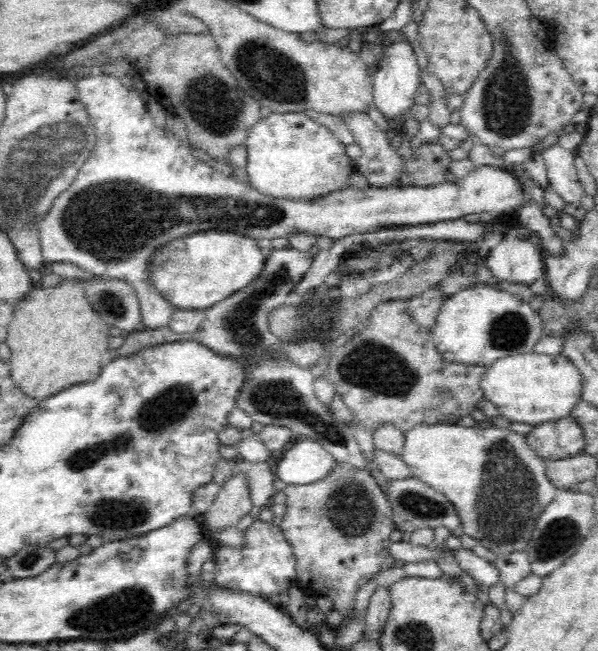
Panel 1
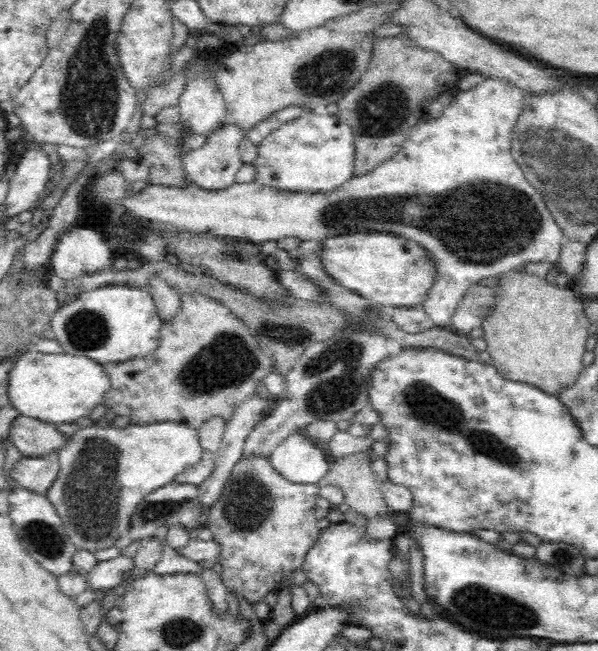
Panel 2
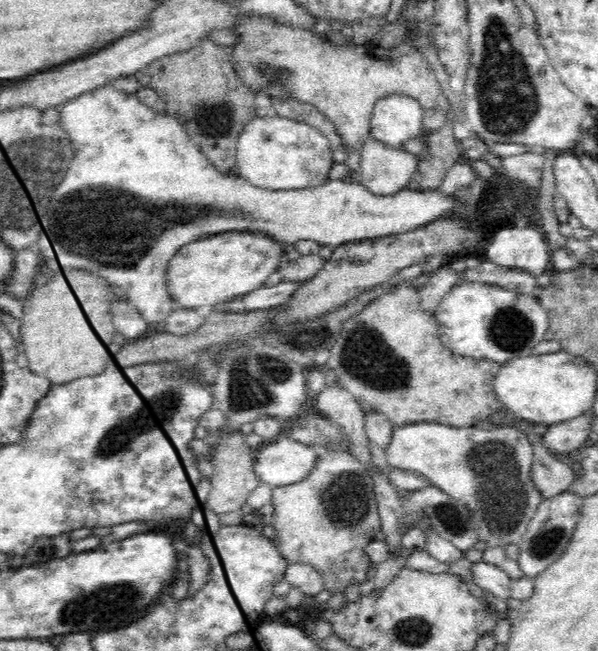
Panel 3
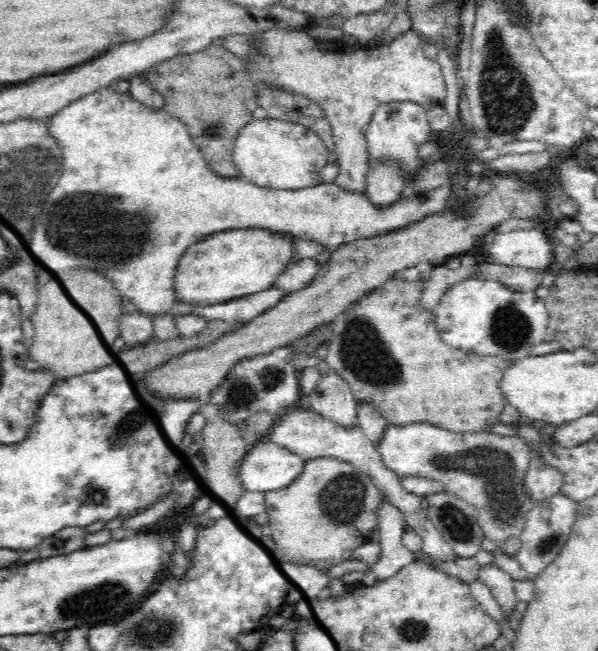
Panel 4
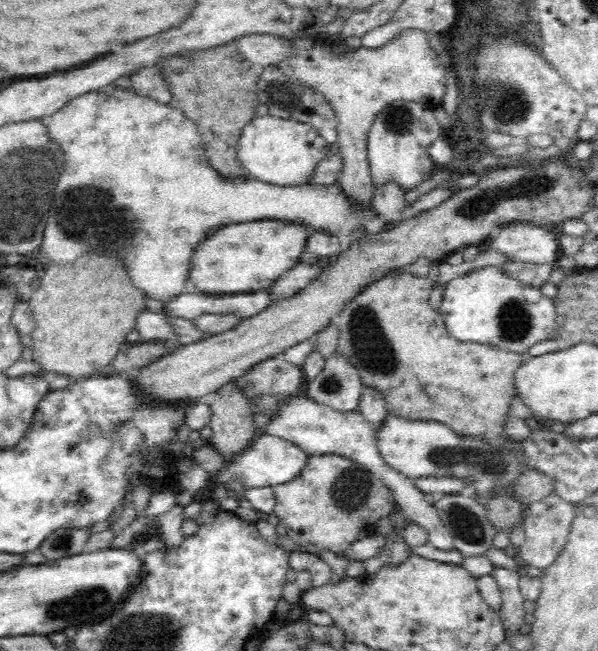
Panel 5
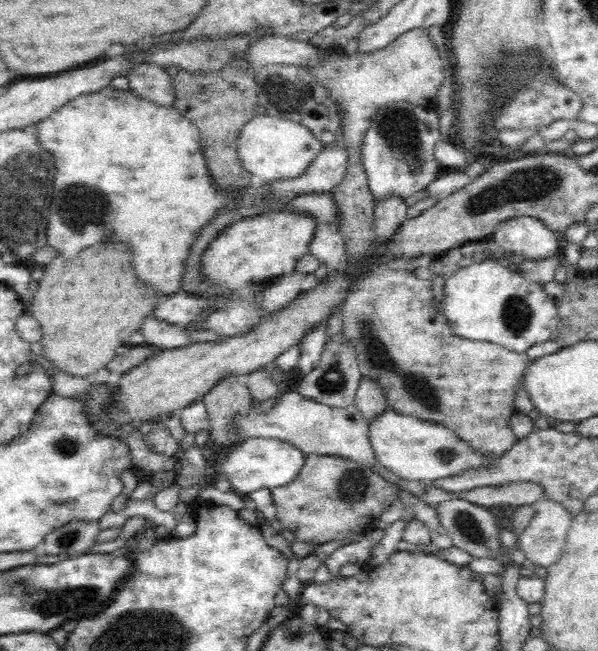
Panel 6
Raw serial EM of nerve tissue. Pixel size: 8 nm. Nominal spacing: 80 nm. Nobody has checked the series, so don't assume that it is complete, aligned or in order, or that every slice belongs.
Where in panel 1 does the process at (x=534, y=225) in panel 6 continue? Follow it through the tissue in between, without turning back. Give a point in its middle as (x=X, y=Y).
(x=513, y=259)

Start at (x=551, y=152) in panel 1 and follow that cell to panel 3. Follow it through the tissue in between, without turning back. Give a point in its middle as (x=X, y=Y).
(x=573, y=183)

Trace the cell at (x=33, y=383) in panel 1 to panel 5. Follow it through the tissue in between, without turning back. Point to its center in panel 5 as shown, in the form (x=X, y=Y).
(x=84, y=310)

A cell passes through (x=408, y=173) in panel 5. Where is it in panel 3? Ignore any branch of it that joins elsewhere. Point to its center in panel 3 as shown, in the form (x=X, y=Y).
(x=396, y=119)

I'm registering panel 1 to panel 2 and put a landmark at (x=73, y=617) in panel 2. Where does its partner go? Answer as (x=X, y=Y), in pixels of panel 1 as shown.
(x=524, y=617)

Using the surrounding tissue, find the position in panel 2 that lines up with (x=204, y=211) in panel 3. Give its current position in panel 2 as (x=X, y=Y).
(x=388, y=208)

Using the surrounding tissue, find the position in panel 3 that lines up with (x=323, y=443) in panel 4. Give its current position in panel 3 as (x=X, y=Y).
(x=327, y=440)

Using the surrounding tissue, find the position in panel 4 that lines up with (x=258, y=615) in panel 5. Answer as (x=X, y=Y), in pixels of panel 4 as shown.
(x=268, y=608)

